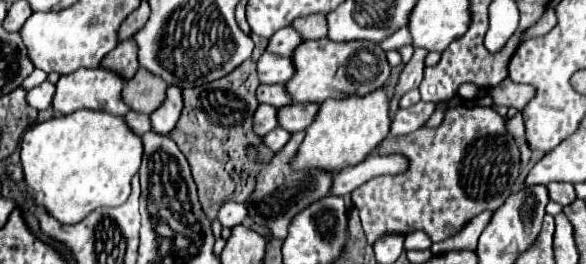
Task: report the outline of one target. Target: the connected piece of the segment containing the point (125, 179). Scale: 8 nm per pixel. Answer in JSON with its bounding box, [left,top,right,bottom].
[21,110,143,224]

